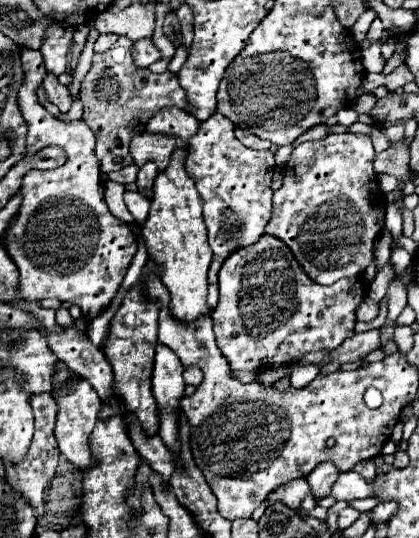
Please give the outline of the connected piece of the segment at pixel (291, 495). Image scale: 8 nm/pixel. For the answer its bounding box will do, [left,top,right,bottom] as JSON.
[267,479,311,509]

